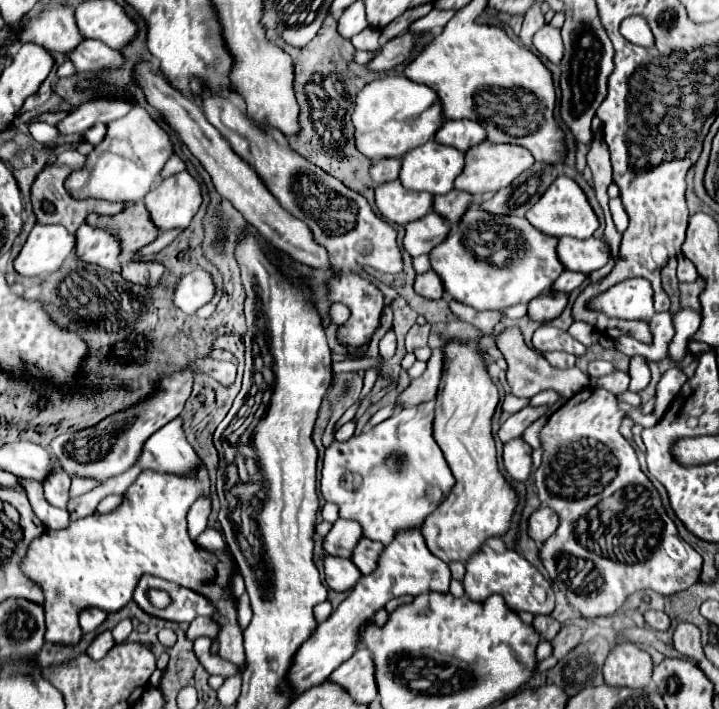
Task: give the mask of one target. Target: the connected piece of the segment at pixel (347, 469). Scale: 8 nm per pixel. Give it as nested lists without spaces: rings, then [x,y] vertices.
[[[435,400],[403,408],[347,442],[333,440],[325,450],[321,496],[339,506],[339,518],[359,522],[365,538],[387,544],[395,530],[419,528],[451,490],[453,474],[431,438],[433,408]]]

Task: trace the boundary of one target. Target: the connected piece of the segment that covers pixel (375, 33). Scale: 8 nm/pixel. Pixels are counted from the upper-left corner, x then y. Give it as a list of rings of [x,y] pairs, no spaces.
[[[367,28],[359,32],[357,36],[351,38],[355,50],[367,50],[367,52],[377,52],[379,50],[379,30],[377,28]]]

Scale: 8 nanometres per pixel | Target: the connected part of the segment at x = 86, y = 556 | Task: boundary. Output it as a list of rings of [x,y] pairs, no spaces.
[[[203,462],[187,476],[143,470],[113,512],[92,514],[70,522],[63,530],[47,530],[35,538],[21,560],[21,570],[31,580],[39,582],[45,592],[45,640],[59,644],[79,642],[79,610],[95,606],[117,612],[133,600],[139,578],[151,574],[207,594],[207,598],[219,602],[221,616],[213,618],[221,624],[217,636],[219,656],[241,666],[245,662],[243,636],[235,618],[235,596],[229,588],[229,578],[234,574],[233,555],[228,547],[221,552],[203,550],[187,536],[187,510],[199,498],[207,496],[209,474]]]

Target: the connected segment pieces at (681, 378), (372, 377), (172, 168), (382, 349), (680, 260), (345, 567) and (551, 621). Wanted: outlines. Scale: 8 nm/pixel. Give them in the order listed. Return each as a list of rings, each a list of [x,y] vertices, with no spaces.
[[[677,366],[669,368],[669,370],[661,376],[659,386],[657,386],[657,394],[655,394],[655,406],[653,406],[653,412],[651,412],[653,416],[661,418],[661,416],[665,414],[667,406],[673,402],[675,394],[681,390],[681,386],[683,386],[685,380],[687,380],[687,376],[685,376],[683,370],[677,368]]]
[[[370,368],[369,370],[365,371],[364,385],[361,391],[361,398],[367,396],[370,393],[377,380],[378,373],[379,370],[376,368]]]
[[[171,156],[171,158],[167,160],[167,164],[165,164],[165,174],[161,174],[161,180],[169,178],[171,174],[177,174],[177,172],[181,172],[183,168],[185,168],[185,164],[181,162],[181,158],[179,158],[179,156]]]
[[[390,328],[379,342],[379,355],[386,362],[396,351],[396,335],[392,328]]]
[[[682,253],[677,256],[677,278],[680,282],[693,282],[697,279],[698,273],[694,264]]]
[[[325,556],[325,582],[331,590],[335,592],[353,590],[359,578],[361,574],[349,558]]]
[[[537,614],[535,620],[533,620],[533,626],[535,626],[535,630],[541,632],[541,636],[545,640],[553,640],[557,636],[559,628],[561,628],[561,624],[549,614]]]

